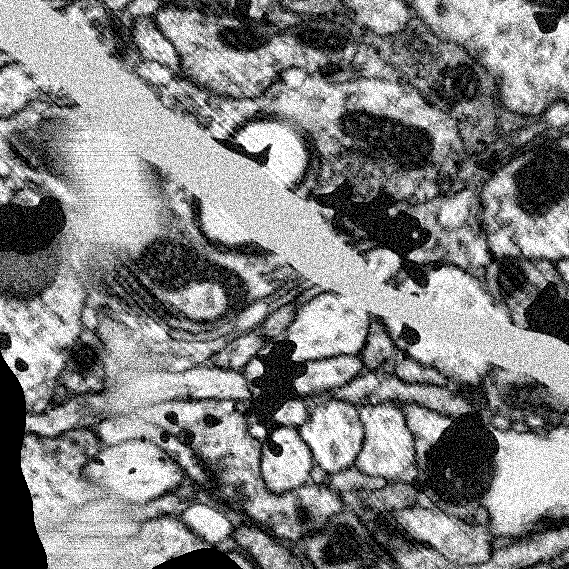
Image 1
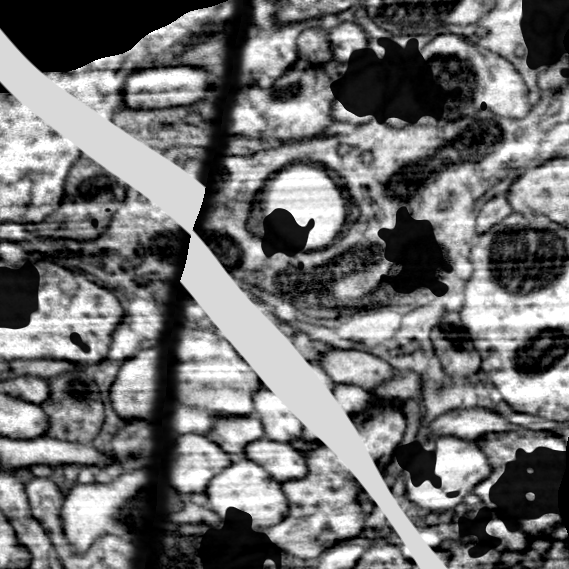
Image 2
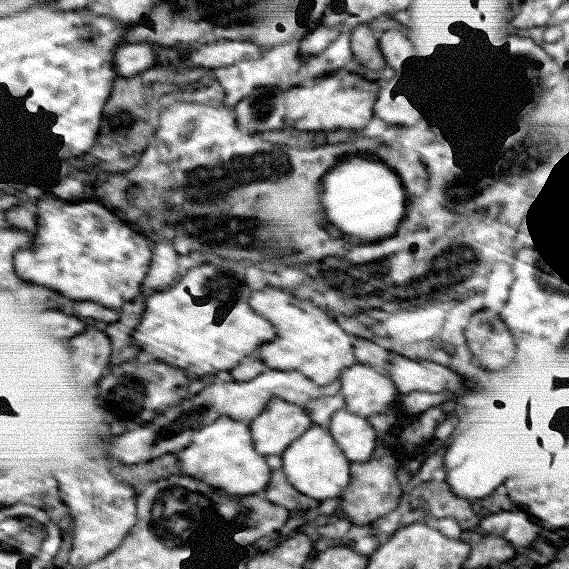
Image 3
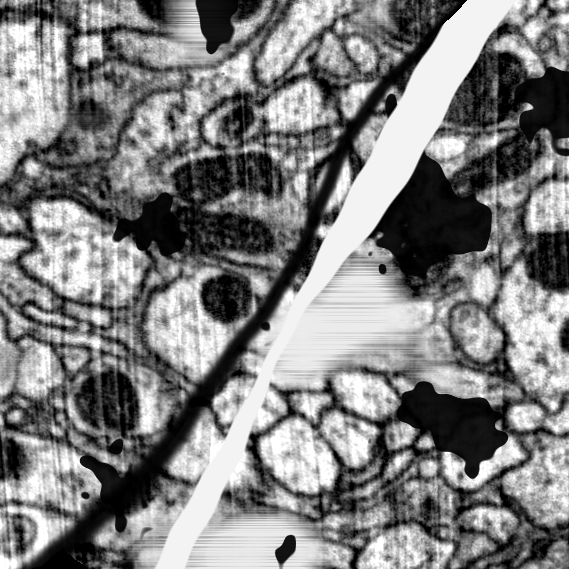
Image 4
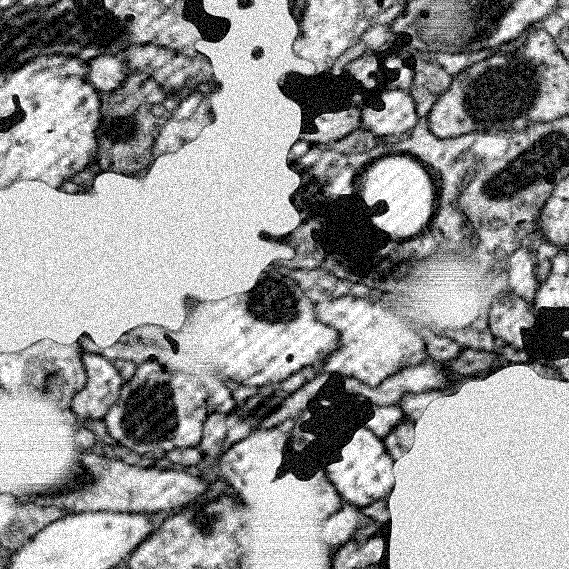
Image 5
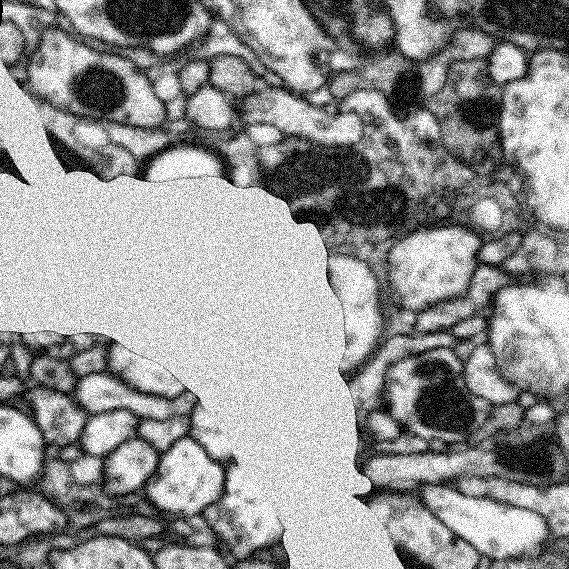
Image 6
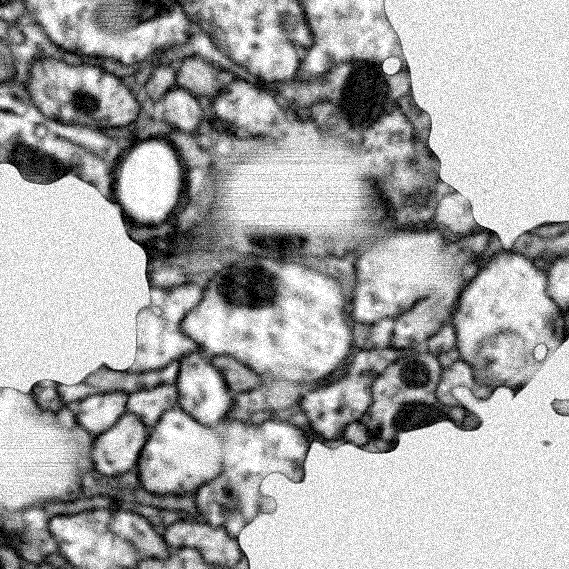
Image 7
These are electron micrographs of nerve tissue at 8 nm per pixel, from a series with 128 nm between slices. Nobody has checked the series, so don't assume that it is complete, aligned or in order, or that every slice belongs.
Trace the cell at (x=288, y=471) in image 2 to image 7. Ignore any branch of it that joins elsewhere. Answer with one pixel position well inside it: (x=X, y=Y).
(x=112, y=453)

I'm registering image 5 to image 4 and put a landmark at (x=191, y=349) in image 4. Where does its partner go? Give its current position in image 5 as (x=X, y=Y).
(x=226, y=349)

